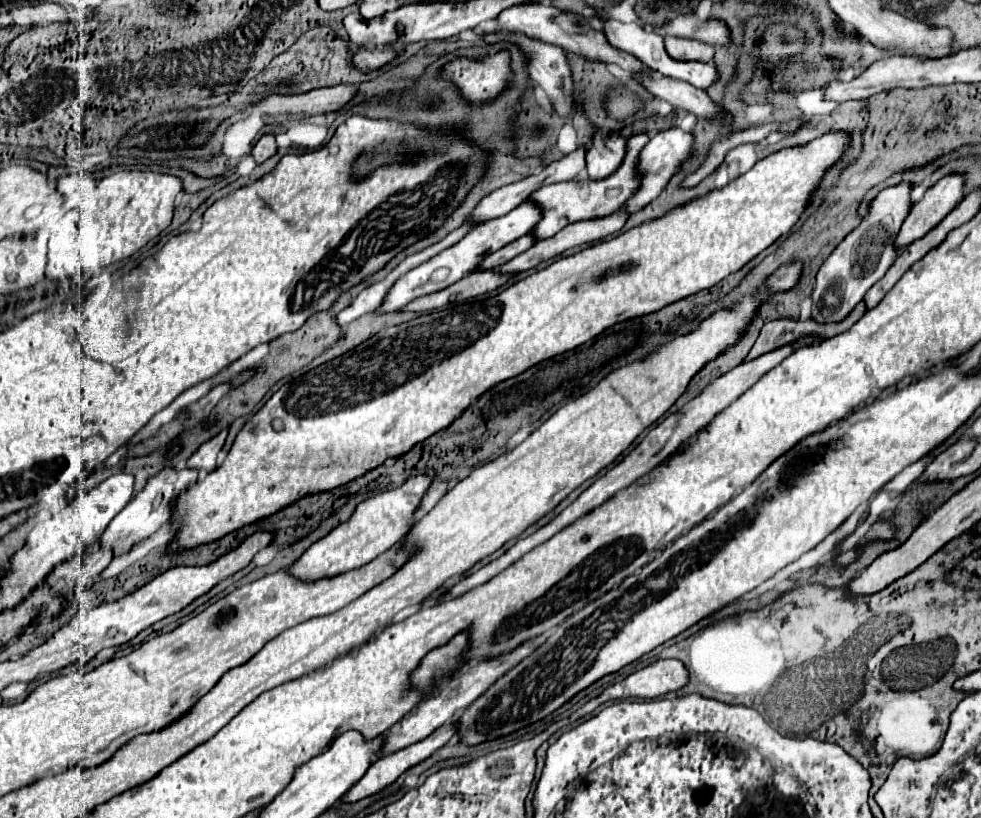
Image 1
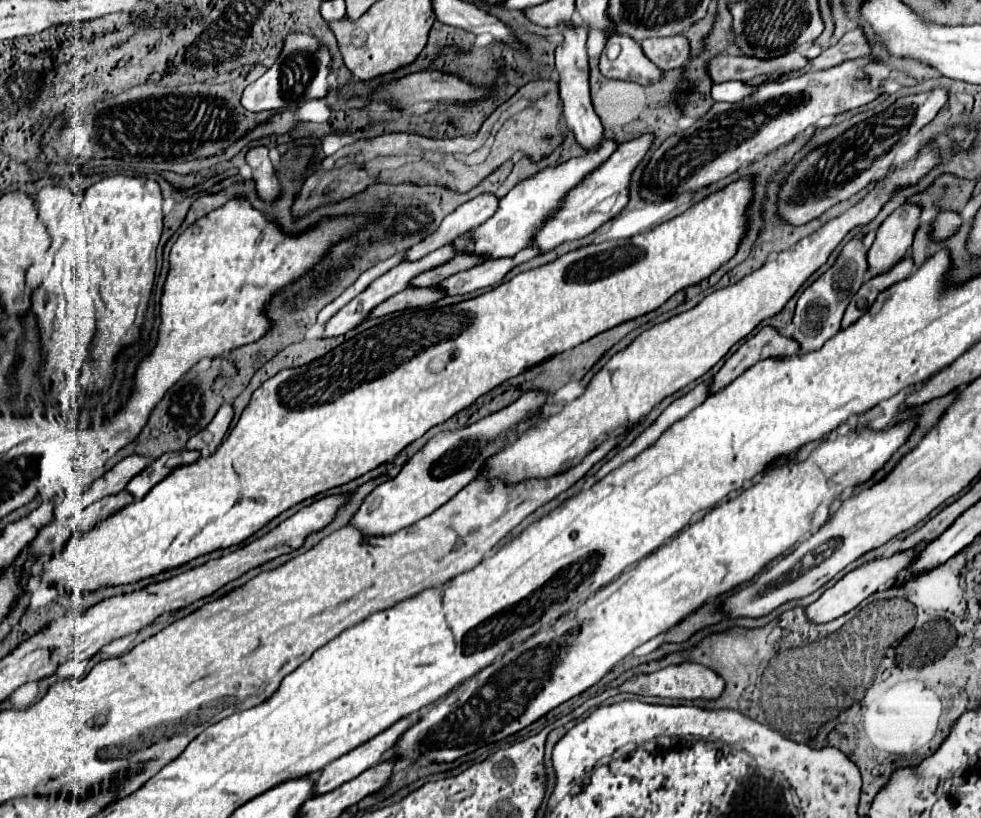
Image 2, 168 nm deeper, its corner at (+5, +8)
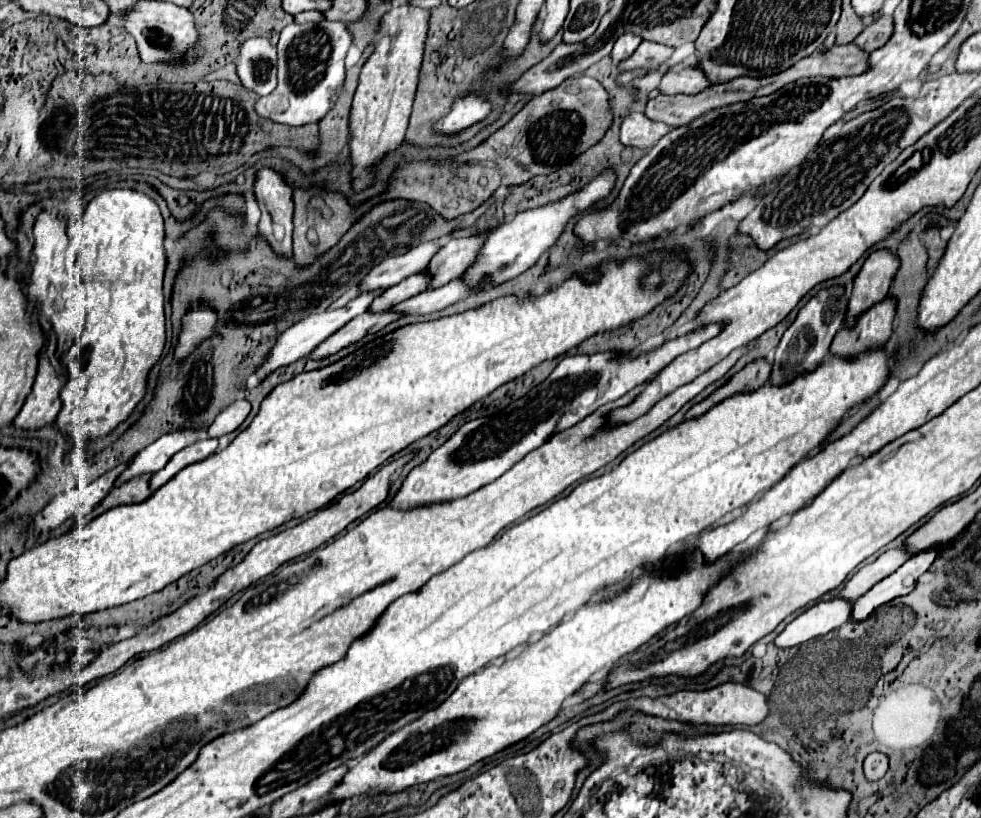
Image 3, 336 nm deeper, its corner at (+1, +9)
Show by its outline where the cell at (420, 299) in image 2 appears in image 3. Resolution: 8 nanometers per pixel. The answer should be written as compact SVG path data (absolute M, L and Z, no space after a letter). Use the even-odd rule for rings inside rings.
M385 310L385 312L365 312L357 318L353 318L349 324L345 324L341 330L337 330L333 336L329 336L329 340L325 340L321 346L317 346L311 352L311 358L323 358L329 354L335 354L337 350L361 340L365 334L369 332L379 332L383 330L389 322L397 320L401 314L393 312L393 310Z

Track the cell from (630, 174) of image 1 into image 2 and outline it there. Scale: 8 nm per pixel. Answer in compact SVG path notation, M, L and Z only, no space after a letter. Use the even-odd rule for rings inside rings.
M605 141L599 145L599 149L583 157L569 159L563 165L537 173L535 177L531 177L531 181L523 181L521 185L515 185L515 189L511 189L505 195L505 199L499 201L499 207L493 217L489 217L477 229L469 229L467 233L455 237L453 241L455 251L465 255L477 255L483 259L513 257L517 251L521 251L531 243L533 233L545 223L545 217L549 217L557 209L561 197L565 197L565 193L569 193L569 189L573 189L573 185L577 185L581 177L585 177L585 173L591 173L597 165L601 165L601 161L605 161L615 147L617 145L613 145L613 141Z

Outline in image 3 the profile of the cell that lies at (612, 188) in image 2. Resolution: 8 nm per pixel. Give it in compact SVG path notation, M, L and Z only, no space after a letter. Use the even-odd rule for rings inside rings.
M601 172L601 176L595 176L593 182L589 182L585 188L579 188L577 192L573 192L573 196L565 196L565 198L555 200L553 204L545 204L541 208L531 208L531 210L525 210L525 212L519 212L511 220L497 226L489 234L489 238L487 238L483 250L479 252L475 264L465 272L467 282L473 286L485 274L489 274L491 276L489 286L495 286L495 284L511 280L511 278L519 276L521 272L525 272L527 268L531 268L543 256L543 252L547 252L555 246L555 242L565 232L571 218L589 210L593 204L605 200L613 192L615 180L617 180L617 176L613 176L613 172Z

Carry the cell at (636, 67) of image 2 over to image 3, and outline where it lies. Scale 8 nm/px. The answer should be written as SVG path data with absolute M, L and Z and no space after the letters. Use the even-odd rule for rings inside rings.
M623 34L623 36L619 36L617 42L615 42L615 46L613 46L613 52L611 52L613 64L619 64L621 60L627 60L637 50L639 44L641 44L641 38L635 36L635 34Z

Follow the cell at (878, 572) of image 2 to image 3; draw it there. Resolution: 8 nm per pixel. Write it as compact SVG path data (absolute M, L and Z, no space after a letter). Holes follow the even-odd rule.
M833 598L829 602L817 602L801 616L797 616L793 622L789 622L787 628L775 638L775 644L779 648L791 648L815 636L823 636L829 630L843 626L851 618L851 608L853 604L841 598Z

